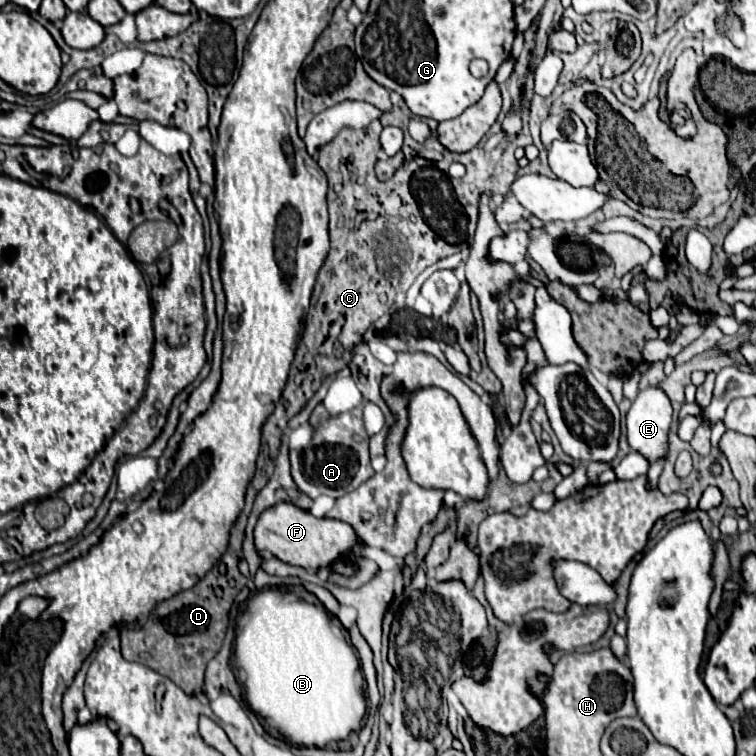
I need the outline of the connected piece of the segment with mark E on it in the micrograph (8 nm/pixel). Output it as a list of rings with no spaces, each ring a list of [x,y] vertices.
[[[649,386],[639,392],[631,410],[627,412],[627,440],[633,452],[639,452],[647,462],[667,458],[669,452],[669,426],[671,426],[671,402],[663,390]]]

